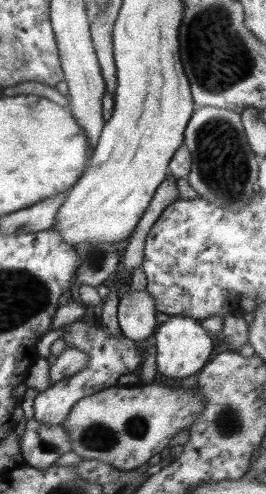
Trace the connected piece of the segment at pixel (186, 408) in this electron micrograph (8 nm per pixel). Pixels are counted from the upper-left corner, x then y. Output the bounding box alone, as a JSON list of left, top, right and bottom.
[63,385,203,471]

